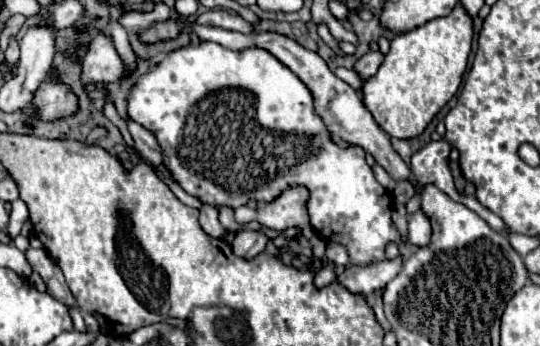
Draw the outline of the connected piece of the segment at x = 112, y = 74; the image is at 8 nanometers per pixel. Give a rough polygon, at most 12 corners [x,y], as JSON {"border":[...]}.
{"border":[[96,35],[82,61],[84,83],[112,83],[124,63],[112,39]]}

